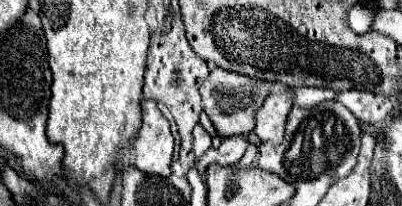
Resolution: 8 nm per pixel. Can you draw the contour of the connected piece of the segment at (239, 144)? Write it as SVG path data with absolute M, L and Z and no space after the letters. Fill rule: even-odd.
M227 138L221 142L221 146L215 150L215 148L209 148L195 164L197 172L201 178L205 178L205 170L209 164L217 162L217 164L235 164L247 150L249 142L245 138Z

